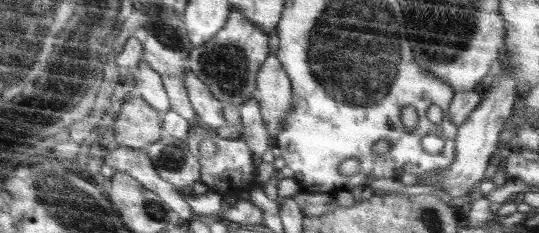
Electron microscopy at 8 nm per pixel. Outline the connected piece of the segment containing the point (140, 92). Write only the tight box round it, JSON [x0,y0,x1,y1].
[134,61,170,113]

